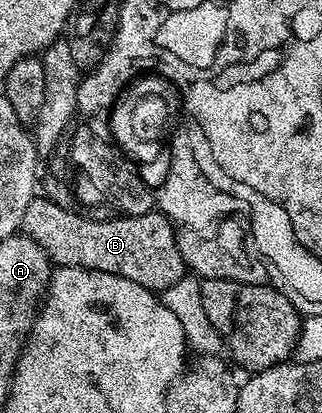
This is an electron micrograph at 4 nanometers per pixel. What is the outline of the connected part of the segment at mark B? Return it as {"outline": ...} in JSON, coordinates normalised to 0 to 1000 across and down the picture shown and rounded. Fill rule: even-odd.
{"outline":[[[109,477],[68,528],[65,557],[84,574],[118,586],[158,639],[348,661],[360,671],[398,671],[481,709],[516,705],[584,663],[578,634],[553,600],[543,542],[488,508],[472,506],[457,521],[398,521],[363,525],[366,530],[264,530],[261,523],[239,521],[236,513],[214,511],[189,496],[189,489],[152,477]]]}

